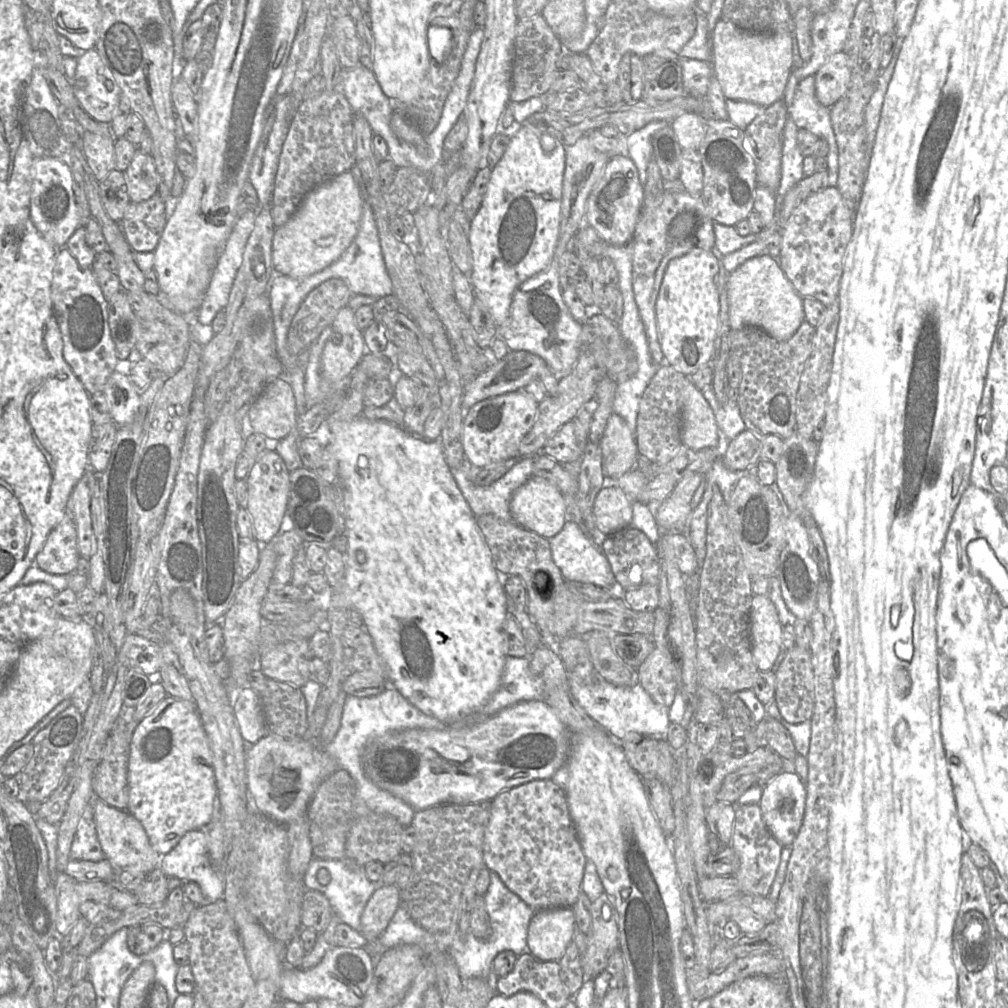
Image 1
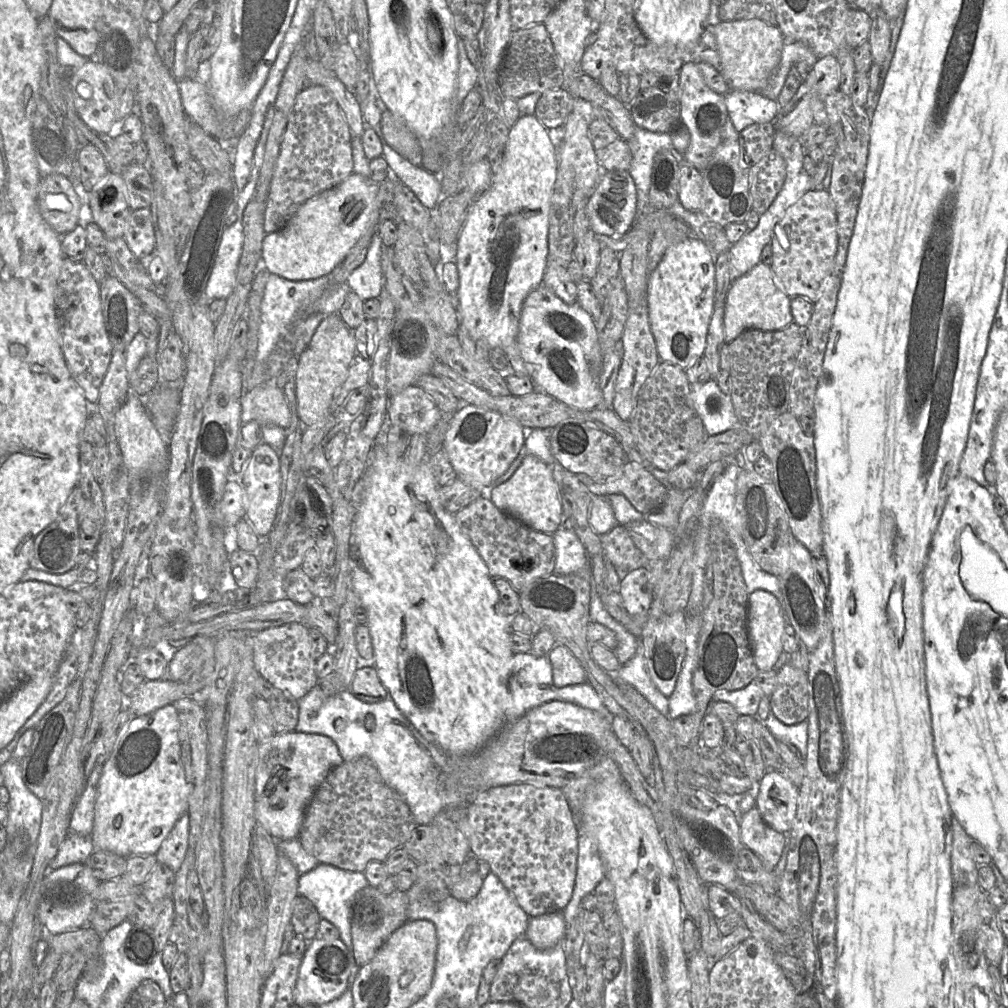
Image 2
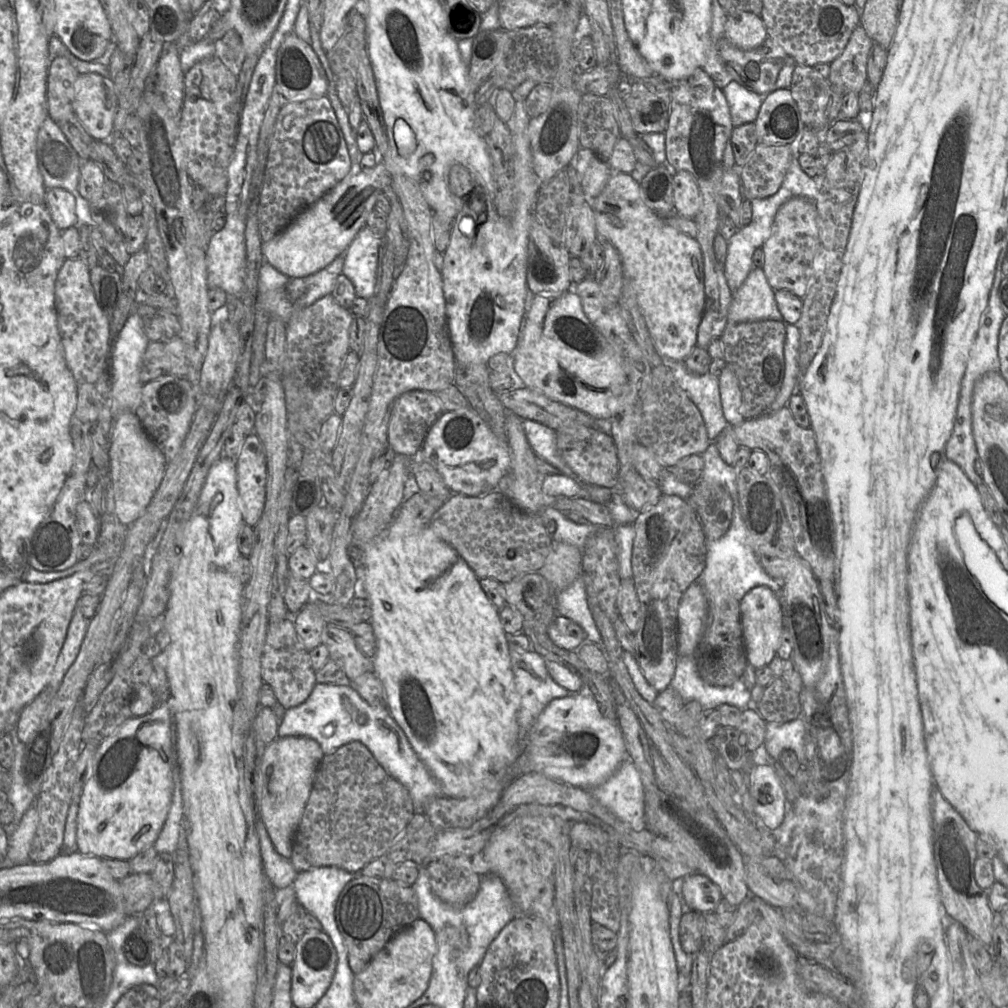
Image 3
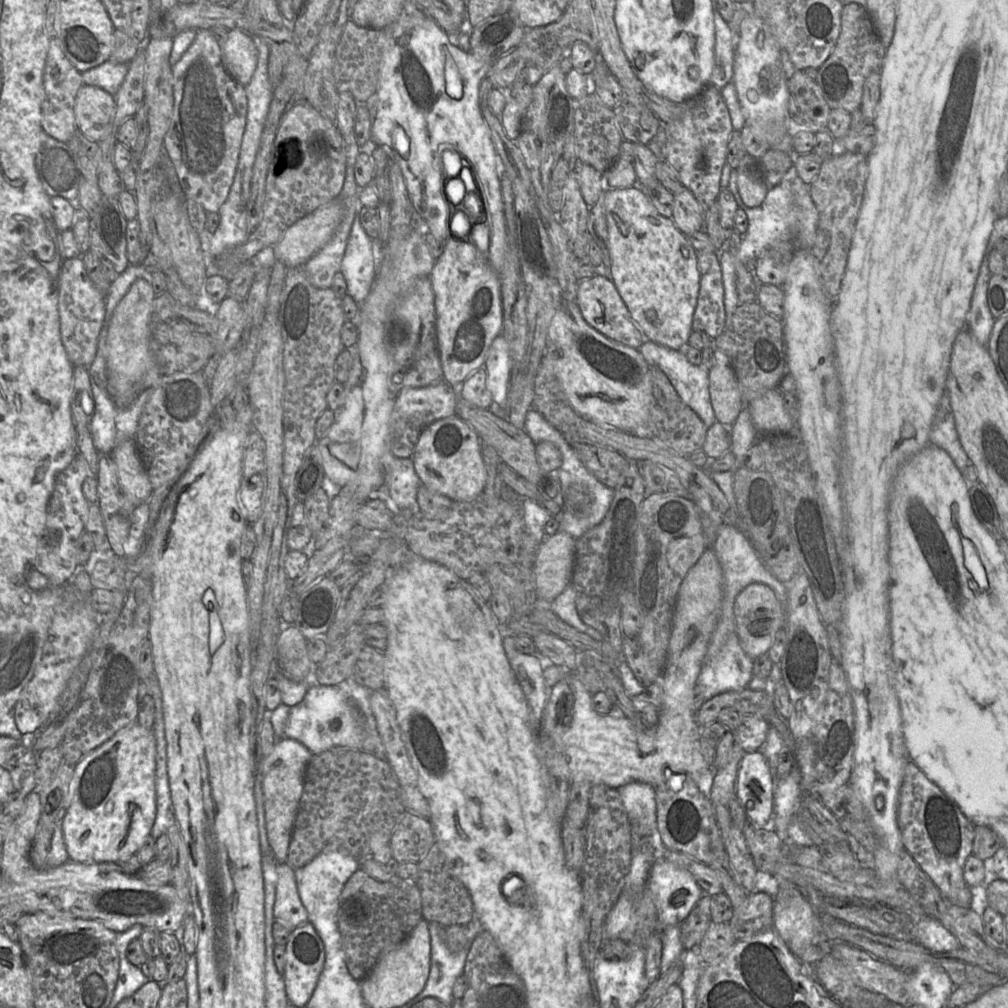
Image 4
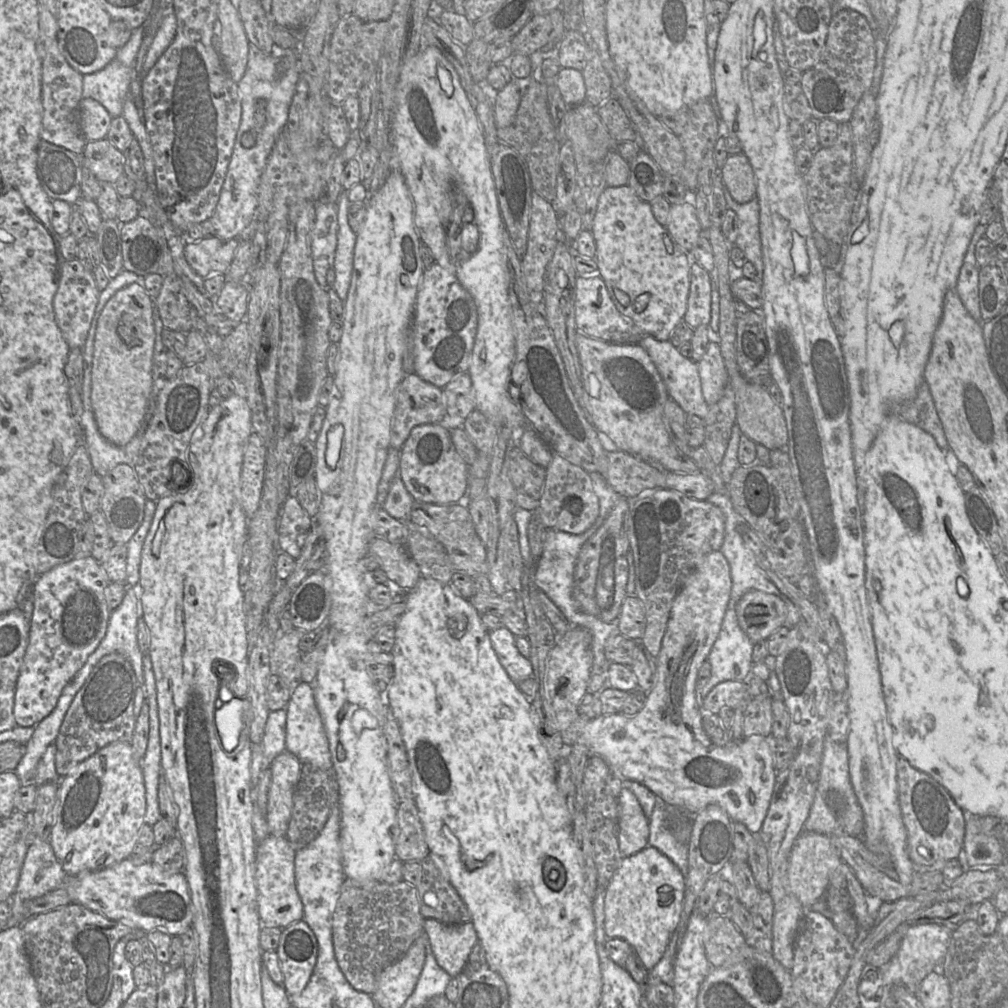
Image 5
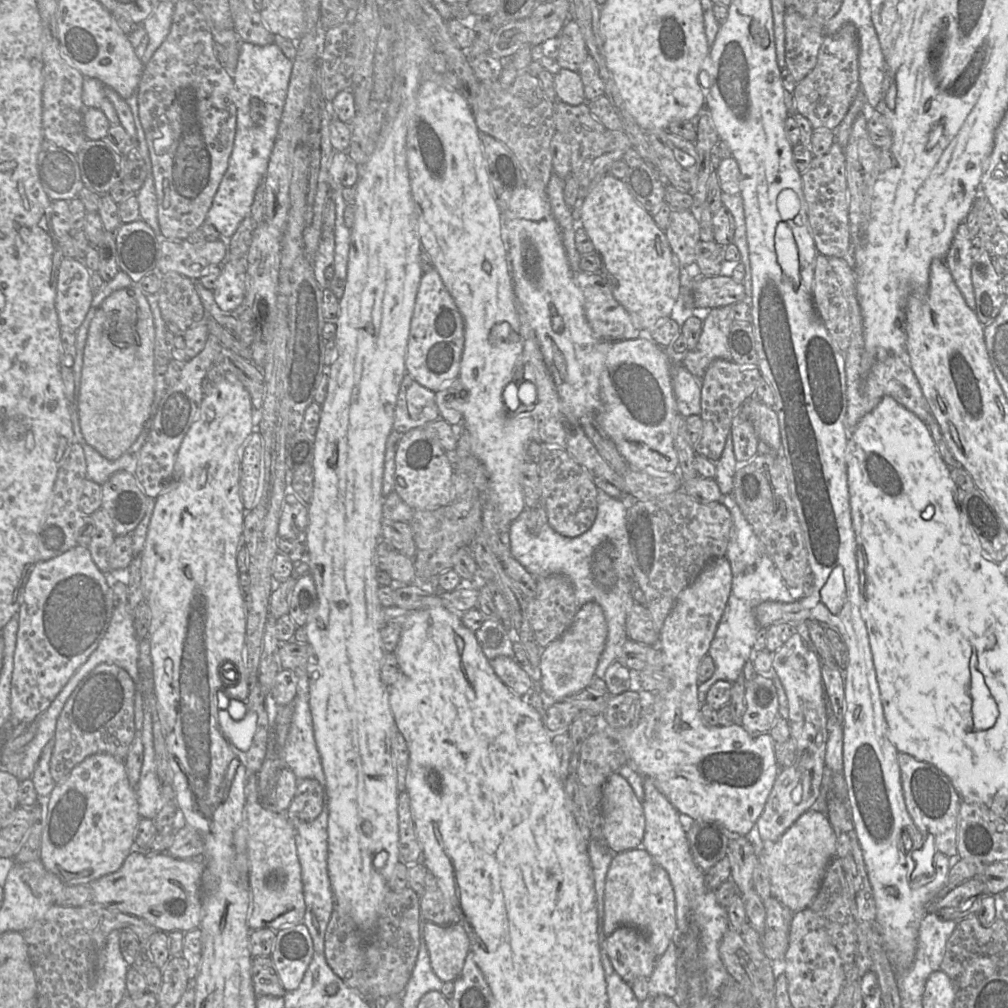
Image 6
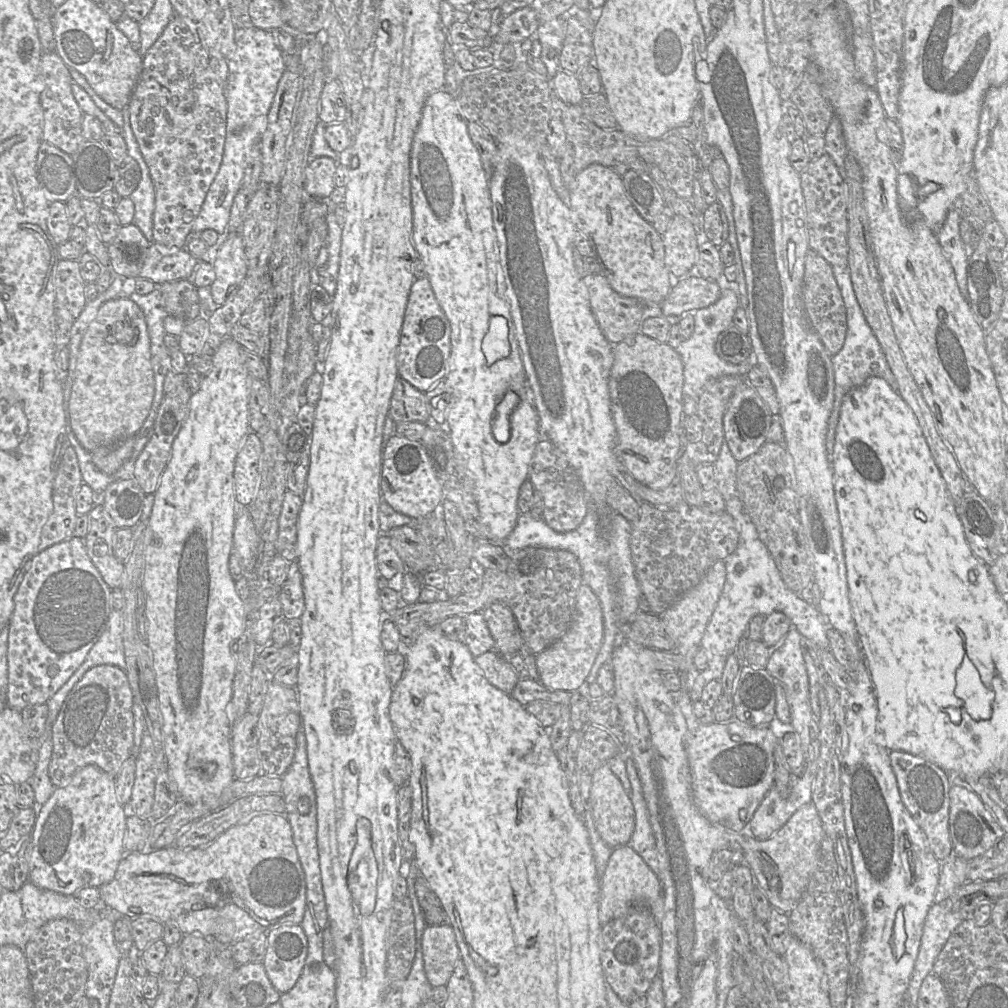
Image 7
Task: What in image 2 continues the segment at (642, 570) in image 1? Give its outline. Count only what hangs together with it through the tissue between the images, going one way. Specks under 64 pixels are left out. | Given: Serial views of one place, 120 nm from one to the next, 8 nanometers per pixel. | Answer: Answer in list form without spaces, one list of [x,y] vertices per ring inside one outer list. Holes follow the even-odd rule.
[[[617,524],[611,531],[600,536],[603,554],[622,572],[621,576],[646,567],[648,559],[633,542],[625,526]]]

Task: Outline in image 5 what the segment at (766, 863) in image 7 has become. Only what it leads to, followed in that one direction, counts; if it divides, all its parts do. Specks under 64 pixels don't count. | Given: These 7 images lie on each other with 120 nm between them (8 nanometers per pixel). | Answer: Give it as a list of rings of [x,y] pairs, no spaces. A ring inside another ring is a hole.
[[[803,831],[796,839],[789,856],[787,885],[805,909],[809,909],[824,896],[830,876],[841,861],[831,836]]]

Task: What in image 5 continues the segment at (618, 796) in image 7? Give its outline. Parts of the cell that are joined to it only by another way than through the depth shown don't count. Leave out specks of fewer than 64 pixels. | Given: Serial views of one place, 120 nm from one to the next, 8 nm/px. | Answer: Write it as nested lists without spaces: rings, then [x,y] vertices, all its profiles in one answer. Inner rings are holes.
[[[627,788],[618,796],[618,845],[621,855],[629,857],[648,846],[649,825],[643,810]]]

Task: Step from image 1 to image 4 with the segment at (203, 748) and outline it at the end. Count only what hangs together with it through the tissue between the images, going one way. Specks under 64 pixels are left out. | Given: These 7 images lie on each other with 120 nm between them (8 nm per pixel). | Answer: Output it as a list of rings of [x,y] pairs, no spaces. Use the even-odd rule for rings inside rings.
[[[134,723],[89,753],[74,766],[70,805],[61,826],[69,860],[80,863],[117,863],[128,860],[151,834],[156,817],[156,739],[152,730]]]

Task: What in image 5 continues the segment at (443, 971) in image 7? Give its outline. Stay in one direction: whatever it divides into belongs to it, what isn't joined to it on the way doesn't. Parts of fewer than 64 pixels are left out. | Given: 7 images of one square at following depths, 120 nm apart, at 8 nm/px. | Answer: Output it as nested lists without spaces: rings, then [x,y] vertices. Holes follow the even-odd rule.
[[[424,919],[423,929],[438,965],[451,977],[457,977],[478,943],[473,924],[447,925],[435,919]]]

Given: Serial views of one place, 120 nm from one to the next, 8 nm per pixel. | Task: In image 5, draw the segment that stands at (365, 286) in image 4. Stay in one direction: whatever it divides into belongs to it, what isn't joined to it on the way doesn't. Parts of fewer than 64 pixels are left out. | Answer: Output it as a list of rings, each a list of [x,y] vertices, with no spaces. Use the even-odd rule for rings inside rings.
[[[342,189],[336,201],[338,209],[338,233],[335,258],[332,269],[335,272],[335,281],[332,289],[343,301],[346,300],[353,271],[354,249],[357,234],[348,223],[348,208],[351,202],[347,193],[349,189]]]

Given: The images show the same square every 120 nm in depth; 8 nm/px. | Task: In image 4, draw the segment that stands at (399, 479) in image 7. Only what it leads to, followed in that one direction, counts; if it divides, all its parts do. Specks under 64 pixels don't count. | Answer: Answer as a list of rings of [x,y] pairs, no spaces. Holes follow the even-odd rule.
[[[456,414],[427,425],[420,433],[411,456],[421,484],[452,501],[477,498],[482,493],[488,476],[480,442],[475,430]]]

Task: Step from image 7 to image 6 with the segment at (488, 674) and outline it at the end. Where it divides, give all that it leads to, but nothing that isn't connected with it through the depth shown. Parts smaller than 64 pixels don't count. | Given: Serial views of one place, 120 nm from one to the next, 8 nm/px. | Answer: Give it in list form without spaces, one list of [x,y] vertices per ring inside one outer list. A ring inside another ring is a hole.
[[[498,656],[490,660],[499,679],[520,697],[527,697],[534,686],[531,676],[521,667],[521,665],[507,656]]]

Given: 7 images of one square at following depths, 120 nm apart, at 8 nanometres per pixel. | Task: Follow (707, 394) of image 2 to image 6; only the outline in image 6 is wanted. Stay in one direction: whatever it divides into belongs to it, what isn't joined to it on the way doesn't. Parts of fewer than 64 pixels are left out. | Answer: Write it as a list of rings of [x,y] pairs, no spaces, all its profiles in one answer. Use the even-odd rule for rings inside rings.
[[[674,360],[673,391],[678,412],[683,417],[700,415],[701,385],[700,379],[693,376],[687,368]]]

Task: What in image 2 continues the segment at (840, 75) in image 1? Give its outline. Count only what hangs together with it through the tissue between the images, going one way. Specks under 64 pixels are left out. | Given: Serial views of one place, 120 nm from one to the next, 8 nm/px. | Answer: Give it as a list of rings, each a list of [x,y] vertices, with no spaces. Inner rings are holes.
[[[836,55],[819,58],[796,94],[774,120],[777,131],[800,137],[814,124],[816,112],[824,108],[825,98],[839,90],[840,68]]]

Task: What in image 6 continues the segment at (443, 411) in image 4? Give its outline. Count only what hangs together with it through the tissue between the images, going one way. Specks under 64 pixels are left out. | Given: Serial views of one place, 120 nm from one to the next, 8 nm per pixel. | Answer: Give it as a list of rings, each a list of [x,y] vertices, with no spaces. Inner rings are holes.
[[[405,373],[396,401],[393,429],[404,434],[439,418],[435,391],[422,386]]]

